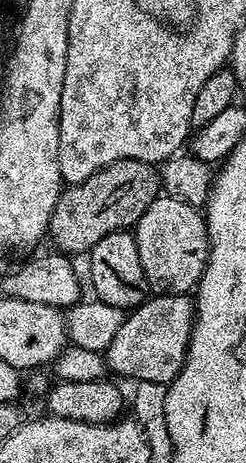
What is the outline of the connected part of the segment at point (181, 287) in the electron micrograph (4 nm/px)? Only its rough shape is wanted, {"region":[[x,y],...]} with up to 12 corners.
{"region":[[161,195],[134,227],[153,294],[191,294],[208,262],[199,208]]}

